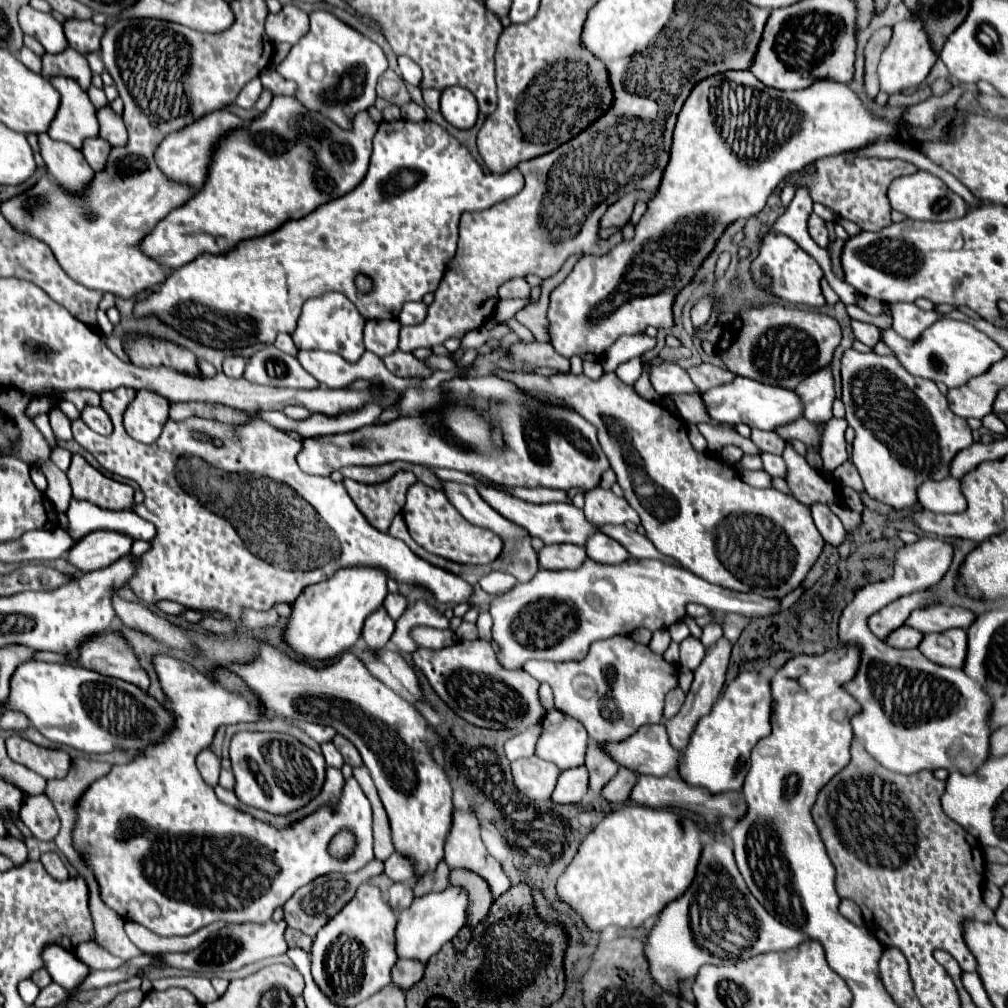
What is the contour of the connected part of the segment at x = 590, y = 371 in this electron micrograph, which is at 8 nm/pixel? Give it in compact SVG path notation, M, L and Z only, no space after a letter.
M584 360L584 374L592 380L598 380L602 376L602 366L598 360Z

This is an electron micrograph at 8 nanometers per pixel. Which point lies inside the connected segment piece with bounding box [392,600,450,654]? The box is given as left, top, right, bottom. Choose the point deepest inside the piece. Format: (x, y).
(420, 614)

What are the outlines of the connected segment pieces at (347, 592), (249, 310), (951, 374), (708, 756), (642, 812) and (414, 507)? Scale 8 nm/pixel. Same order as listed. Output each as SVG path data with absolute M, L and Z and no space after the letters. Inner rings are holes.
M350 566L340 568L324 582L308 586L292 604L292 616L284 634L286 642L306 660L330 660L346 652L360 638L364 620L382 606L388 594L386 580L388 574L380 568Z
M432 120L382 122L374 136L370 170L356 190L322 204L306 218L288 220L276 232L240 242L234 252L224 256L198 256L190 264L174 270L148 300L138 302L136 314L156 314L188 338L220 350L236 350L258 342L272 344L278 332L292 334L296 330L302 304L308 298L326 292L342 292L366 320L392 320L392 312L396 320L404 302L422 300L424 294L438 288L446 262L456 254L458 222L462 212L484 210L518 194L522 188L524 178L518 168L504 174L484 174L468 148ZM358 274L372 280L370 292L356 288L354 280Z
M950 318L934 322L916 340L904 340L892 328L882 330L882 340L894 350L896 358L910 374L934 382L944 382L948 388L958 388L966 384L970 378L984 374L996 360L1004 358L1004 350L984 332L976 330L970 322Z
M740 672L724 690L724 694L712 706L712 712L704 716L692 736L680 762L680 778L694 786L704 786L712 794L726 790L742 790L744 778L750 768L750 750L756 742L770 734L772 714L772 690L770 680L758 672Z
M640 804L622 806L586 836L558 878L556 890L578 910L590 930L604 930L610 924L638 928L648 916L686 892L696 876L700 852L700 828L690 818Z
M416 482L410 486L402 516L404 516L404 522L408 526L410 536L424 550L428 550L430 554L442 556L446 560L452 560L458 564L490 564L502 552L502 540L494 532L468 524L456 512L456 508L452 508L452 504L448 502L448 498L444 496L442 490L428 488L422 482Z

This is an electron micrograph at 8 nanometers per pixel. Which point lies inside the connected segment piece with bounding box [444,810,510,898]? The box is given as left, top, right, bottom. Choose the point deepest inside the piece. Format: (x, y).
(464, 849)

